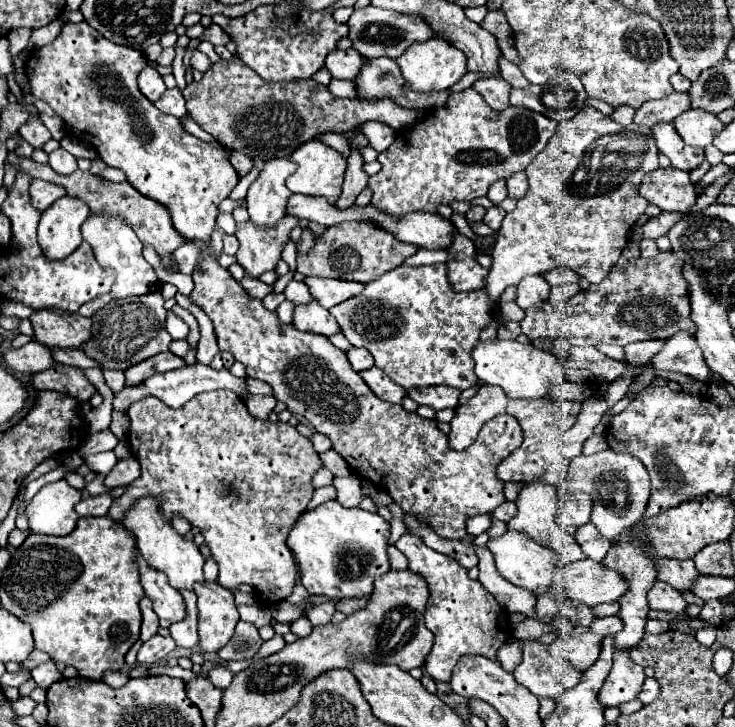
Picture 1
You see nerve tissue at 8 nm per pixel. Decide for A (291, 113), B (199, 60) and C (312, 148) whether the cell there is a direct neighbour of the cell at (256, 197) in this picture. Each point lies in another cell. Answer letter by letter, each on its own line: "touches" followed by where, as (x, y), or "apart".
A: touches (274, 158)
B: apart
C: touches (290, 175)

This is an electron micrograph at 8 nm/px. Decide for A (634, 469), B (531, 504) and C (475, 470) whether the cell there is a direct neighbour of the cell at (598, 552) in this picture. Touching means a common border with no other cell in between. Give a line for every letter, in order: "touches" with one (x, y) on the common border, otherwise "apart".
A: touches (606, 538)
B: touches (579, 546)
C: apart

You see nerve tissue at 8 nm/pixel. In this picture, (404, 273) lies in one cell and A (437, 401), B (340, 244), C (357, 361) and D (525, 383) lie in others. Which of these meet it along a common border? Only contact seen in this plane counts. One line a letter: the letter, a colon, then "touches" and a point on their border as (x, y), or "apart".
A: touches (435, 385)
B: touches (384, 273)
C: touches (367, 351)
D: touches (472, 362)

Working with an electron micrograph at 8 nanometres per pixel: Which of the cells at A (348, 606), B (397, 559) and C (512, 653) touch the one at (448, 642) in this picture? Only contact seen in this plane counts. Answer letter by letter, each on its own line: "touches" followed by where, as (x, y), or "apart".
A: apart
B: touches (403, 555)
C: touches (502, 645)

